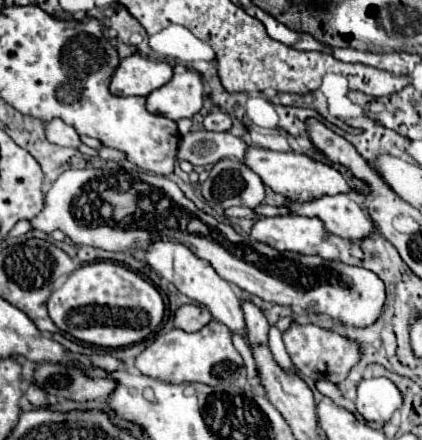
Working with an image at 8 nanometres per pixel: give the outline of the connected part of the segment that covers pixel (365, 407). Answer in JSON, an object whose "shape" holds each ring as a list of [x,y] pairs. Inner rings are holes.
{"shape":[[[370,378],[358,384],[356,408],[368,422],[388,422],[402,406],[402,394],[388,378]]]}

